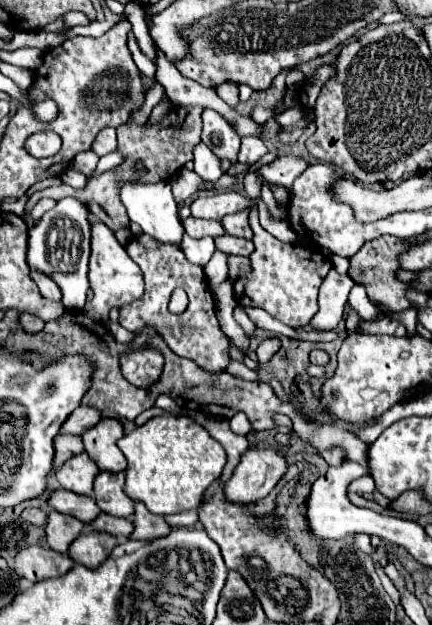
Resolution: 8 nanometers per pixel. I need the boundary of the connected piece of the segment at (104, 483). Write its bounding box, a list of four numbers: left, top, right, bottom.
[94,471,134,519]

